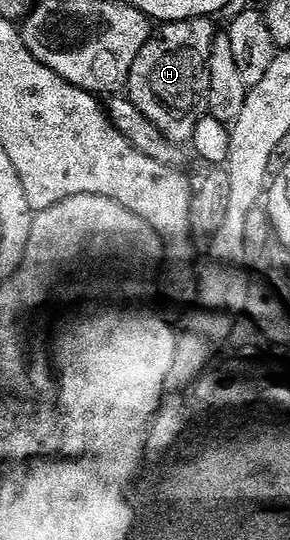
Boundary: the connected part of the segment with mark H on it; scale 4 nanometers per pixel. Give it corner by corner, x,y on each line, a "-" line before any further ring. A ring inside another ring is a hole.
192,17
188,21
163,22
149,36
134,59
126,78
127,100
158,127
170,140
184,143
189,140
193,124
187,119
196,104
206,97
208,84
207,61
210,57
214,30
206,17

